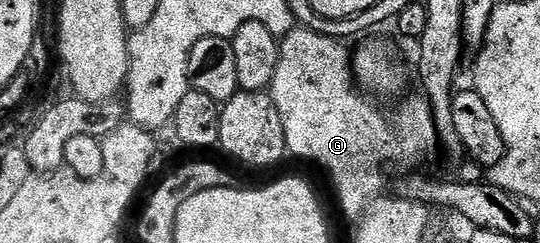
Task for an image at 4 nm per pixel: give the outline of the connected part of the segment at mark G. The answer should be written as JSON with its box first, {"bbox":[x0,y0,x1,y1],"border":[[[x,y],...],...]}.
{"bbox":[270,28,437,220],"border":[[[294,28],[279,39],[279,43],[278,68],[274,68],[270,93],[274,108],[278,108],[278,116],[282,116],[288,154],[305,158],[308,162],[317,162],[332,177],[345,216],[359,220],[363,218],[368,205],[385,193],[384,169],[387,166],[420,168],[431,156],[432,149],[437,149],[436,125],[430,104],[423,96],[408,98],[400,106],[400,118],[391,122],[366,95],[356,91],[358,86],[354,81],[354,58],[341,39],[327,38],[307,28]]]}

